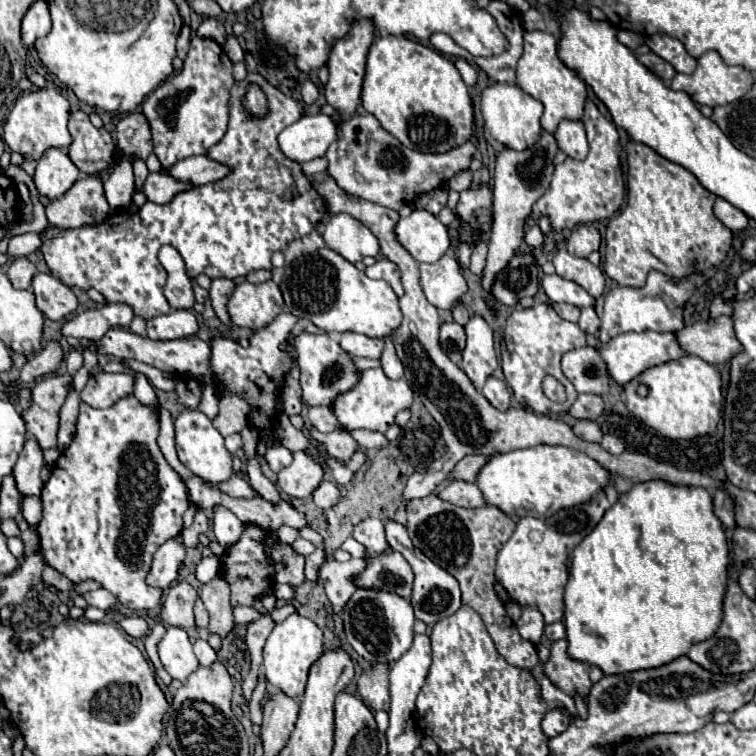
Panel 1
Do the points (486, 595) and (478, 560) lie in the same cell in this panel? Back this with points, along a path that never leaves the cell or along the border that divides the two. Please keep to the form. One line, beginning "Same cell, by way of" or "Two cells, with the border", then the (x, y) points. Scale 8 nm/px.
Same cell, by way of (476, 579)

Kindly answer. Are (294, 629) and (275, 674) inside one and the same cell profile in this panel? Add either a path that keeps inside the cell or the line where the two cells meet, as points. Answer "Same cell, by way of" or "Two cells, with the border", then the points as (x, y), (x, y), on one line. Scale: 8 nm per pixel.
Same cell, by way of (288, 655)

